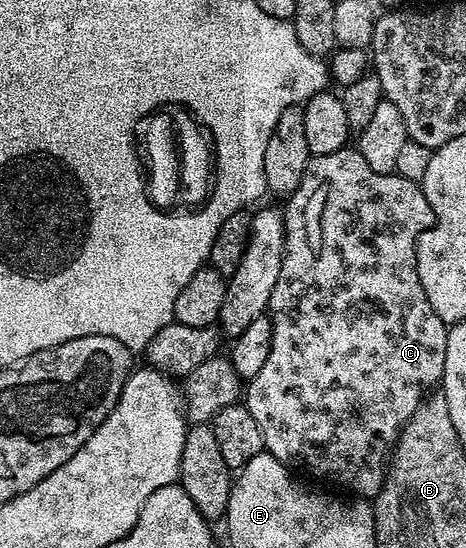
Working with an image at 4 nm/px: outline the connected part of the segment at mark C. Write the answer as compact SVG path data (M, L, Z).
M351 146L337 150L333 154L314 157L301 178L301 186L297 186L297 190L291 193L286 204L287 208L282 209L285 252L277 286L273 286L273 298L269 309L273 340L269 346L269 358L265 358L265 366L261 366L257 378L253 378L246 385L245 403L257 426L261 426L264 449L273 458L277 458L292 470L304 468L307 472L316 472L321 479L348 488L351 491L348 493L358 494L363 498L374 498L383 488L385 469L389 463L389 453L395 446L395 439L423 403L423 391L434 384L436 387L442 381L445 370L448 325L444 324L441 318L437 318L433 306L429 306L429 298L425 298L425 290L421 290L415 253L419 235L425 229L435 227L435 215L422 187L416 181L398 174L373 170L373 166L369 166L369 162L365 162L360 152Z

